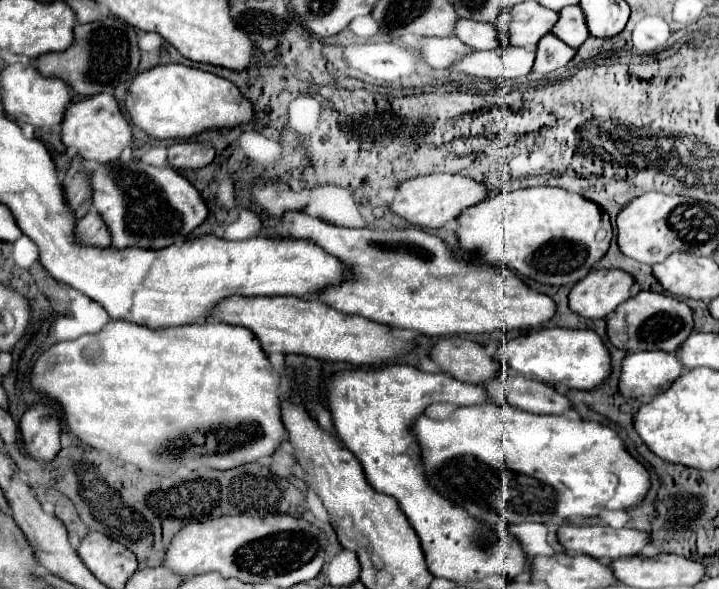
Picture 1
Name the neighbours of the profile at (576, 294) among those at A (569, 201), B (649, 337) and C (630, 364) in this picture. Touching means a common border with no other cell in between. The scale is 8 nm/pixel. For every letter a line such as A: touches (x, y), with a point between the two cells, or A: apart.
A: touches (584, 276)
B: touches (621, 303)
C: apart

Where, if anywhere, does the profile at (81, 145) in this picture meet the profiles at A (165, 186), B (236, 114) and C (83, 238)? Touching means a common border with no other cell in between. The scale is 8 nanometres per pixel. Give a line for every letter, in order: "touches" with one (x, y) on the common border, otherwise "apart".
A: touches (106, 162)
B: touches (126, 116)
C: apart

